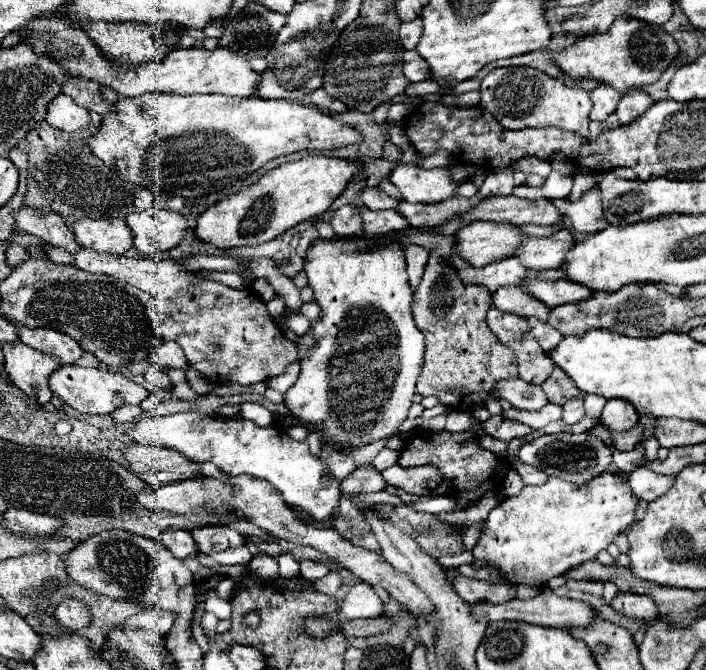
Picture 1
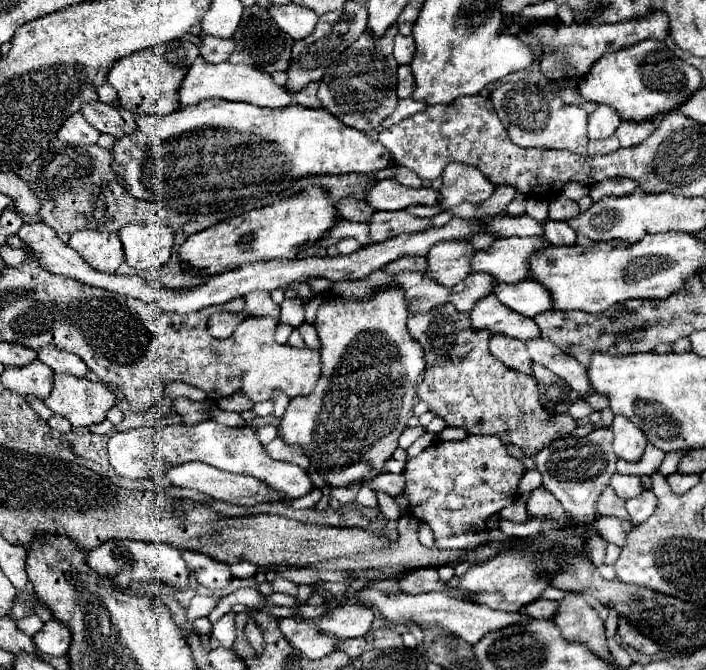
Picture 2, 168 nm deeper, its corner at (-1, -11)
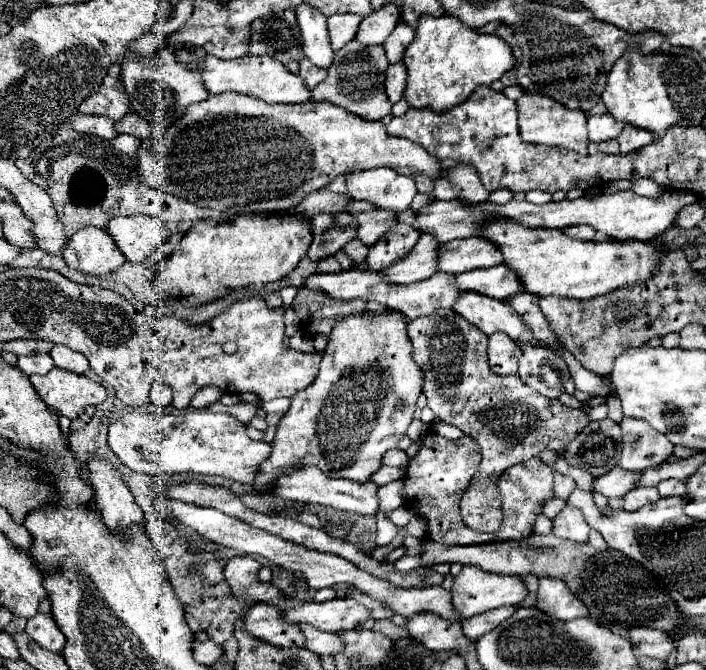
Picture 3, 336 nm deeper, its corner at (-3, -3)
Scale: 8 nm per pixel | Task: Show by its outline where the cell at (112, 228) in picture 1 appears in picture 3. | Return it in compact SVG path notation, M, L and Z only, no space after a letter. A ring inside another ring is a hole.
M82 228L64 246L64 260L70 268L82 270L84 274L104 276L124 264L124 256L114 246L116 242L104 228Z

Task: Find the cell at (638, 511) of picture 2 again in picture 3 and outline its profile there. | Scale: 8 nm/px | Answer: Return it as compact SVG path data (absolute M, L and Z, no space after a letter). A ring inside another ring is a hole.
M642 486L634 488L632 492L628 492L624 496L624 510L628 510L628 512L640 510L642 506L656 502L658 498L660 498L660 494L658 494L656 488L642 488Z

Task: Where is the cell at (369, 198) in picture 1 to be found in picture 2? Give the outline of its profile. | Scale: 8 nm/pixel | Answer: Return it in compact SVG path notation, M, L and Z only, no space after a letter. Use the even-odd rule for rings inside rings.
M344 198L344 200L336 202L336 210L338 210L340 218L356 220L356 222L366 222L374 212L364 200L358 200L358 198Z

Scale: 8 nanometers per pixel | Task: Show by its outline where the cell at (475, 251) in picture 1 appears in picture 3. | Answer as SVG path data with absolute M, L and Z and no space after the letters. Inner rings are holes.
M420 236L418 244L404 260L384 270L386 282L410 284L426 280L428 276L436 274L436 244L440 242L432 240L432 236Z

